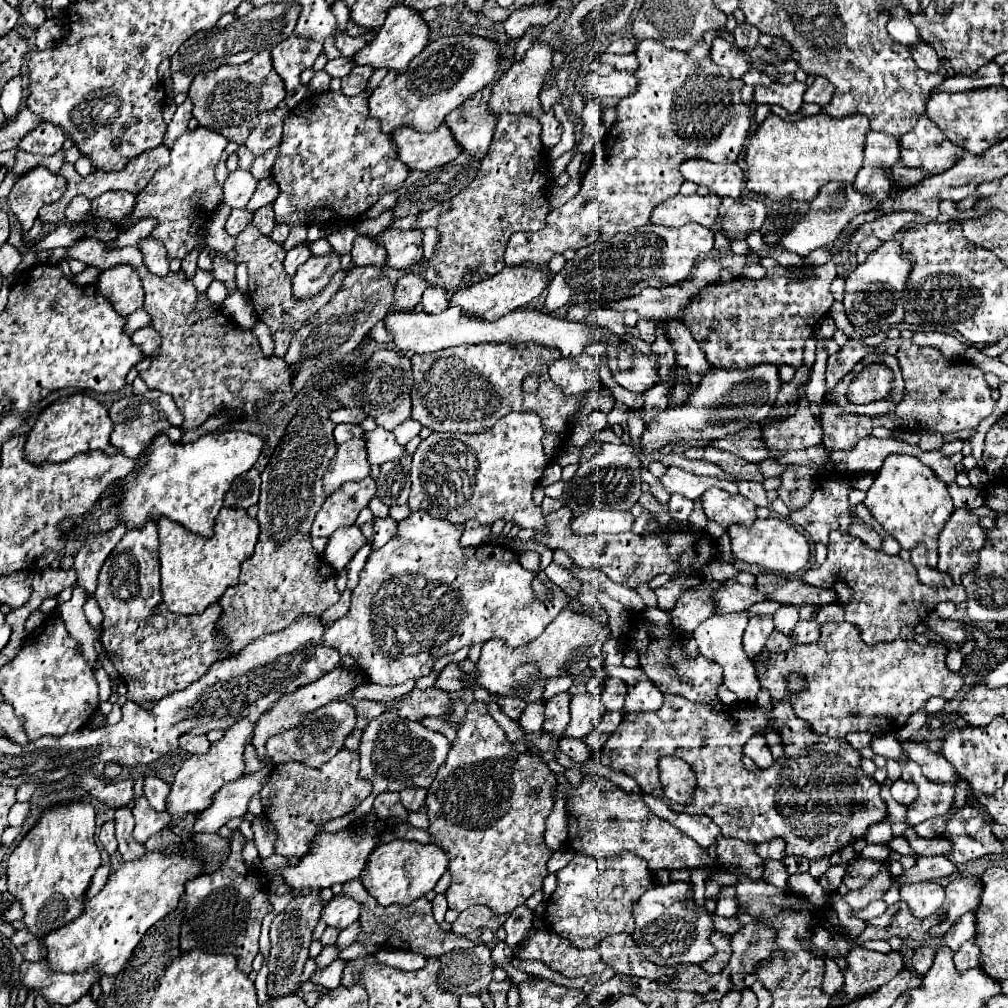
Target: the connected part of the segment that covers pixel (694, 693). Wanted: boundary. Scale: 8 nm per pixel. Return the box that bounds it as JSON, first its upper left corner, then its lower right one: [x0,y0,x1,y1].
[625,612,723,704]

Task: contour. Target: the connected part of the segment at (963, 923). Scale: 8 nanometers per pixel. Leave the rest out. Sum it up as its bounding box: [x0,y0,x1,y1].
[943,912,975,952]

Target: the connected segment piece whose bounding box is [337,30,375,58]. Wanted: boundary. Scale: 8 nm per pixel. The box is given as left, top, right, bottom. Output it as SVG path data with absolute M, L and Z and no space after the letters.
M371 30L371 34L357 36L357 38L351 38L351 36L345 32L345 34L337 36L337 48L339 48L341 56L345 56L345 58L353 58L361 48L367 46L367 42L369 42L373 36L375 36L373 30Z

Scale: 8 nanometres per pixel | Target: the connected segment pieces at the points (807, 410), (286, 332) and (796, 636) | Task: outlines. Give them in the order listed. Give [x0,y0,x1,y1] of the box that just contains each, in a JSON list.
[[761,398,823,460],[235,224,345,356],[791,620,819,644]]

